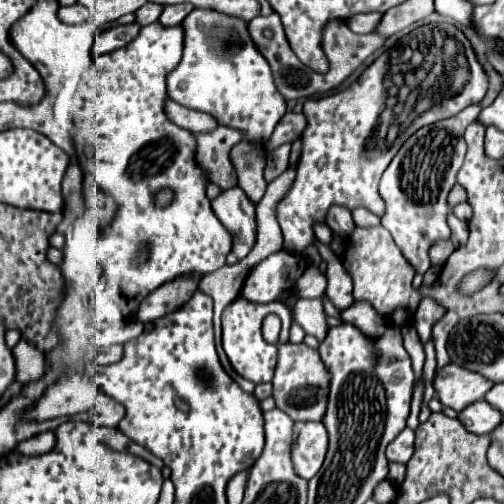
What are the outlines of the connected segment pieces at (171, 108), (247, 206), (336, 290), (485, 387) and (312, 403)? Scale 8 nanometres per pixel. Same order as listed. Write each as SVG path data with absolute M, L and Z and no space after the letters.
M168 99L168 103L166 103L166 115L176 125L180 125L180 127L192 131L192 133L210 133L218 127L218 121L214 121L214 117L210 117L208 113L186 109L178 103L174 103L172 99Z
M232 187L214 199L212 209L234 239L226 263L238 263L250 253L256 241L256 205L246 197L246 193L242 193L240 187Z
M334 253L328 255L326 263L328 263L328 269L326 269L326 277L328 277L326 295L336 305L336 309L344 311L344 309L348 309L354 303L354 297L352 297L352 279L346 273L346 269L342 267L340 259L334 257Z
M448 363L436 371L434 389L444 407L462 411L468 405L484 399L484 395L494 387L494 383L480 373L462 369L460 365Z
M304 343L280 345L272 385L272 397L276 399L276 407L288 413L294 421L322 421L326 413L326 397L330 393L330 373L322 365L320 353L316 349L310 349Z

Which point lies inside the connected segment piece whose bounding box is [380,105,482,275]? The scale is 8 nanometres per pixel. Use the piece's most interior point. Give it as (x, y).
(415, 186)

